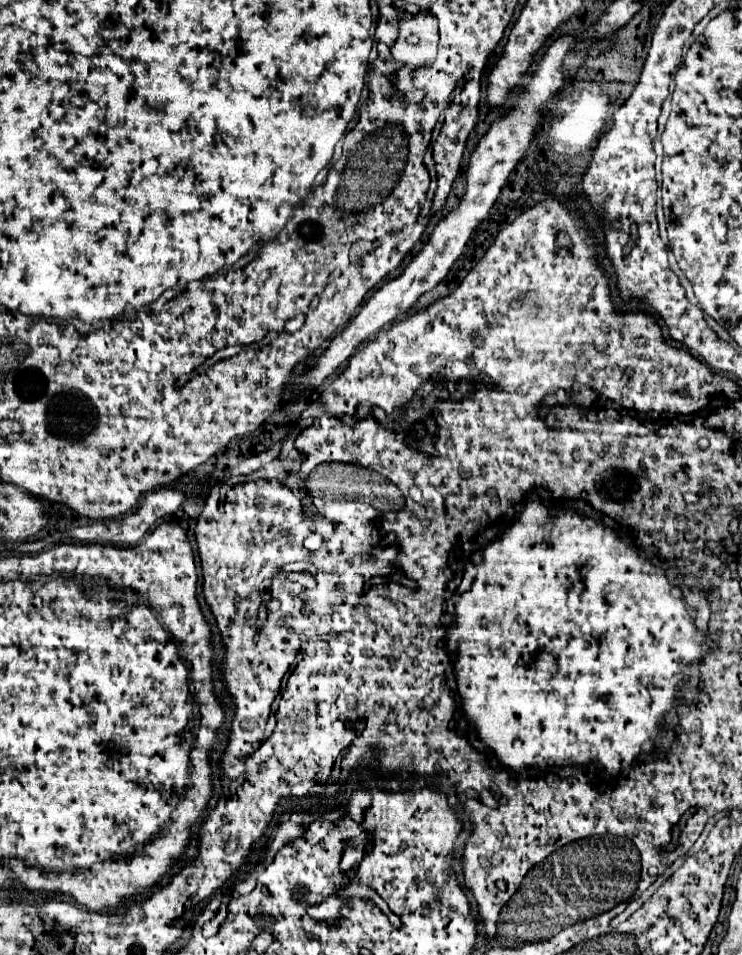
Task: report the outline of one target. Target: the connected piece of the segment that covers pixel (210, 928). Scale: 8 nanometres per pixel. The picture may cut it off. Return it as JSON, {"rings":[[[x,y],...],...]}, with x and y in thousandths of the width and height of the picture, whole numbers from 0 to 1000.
{"rings":[[[306,945],[299,946],[294,957],[286,963],[274,969],[272,978],[276,982],[282,982],[292,978],[296,968],[299,968],[305,961],[306,951]]]}

